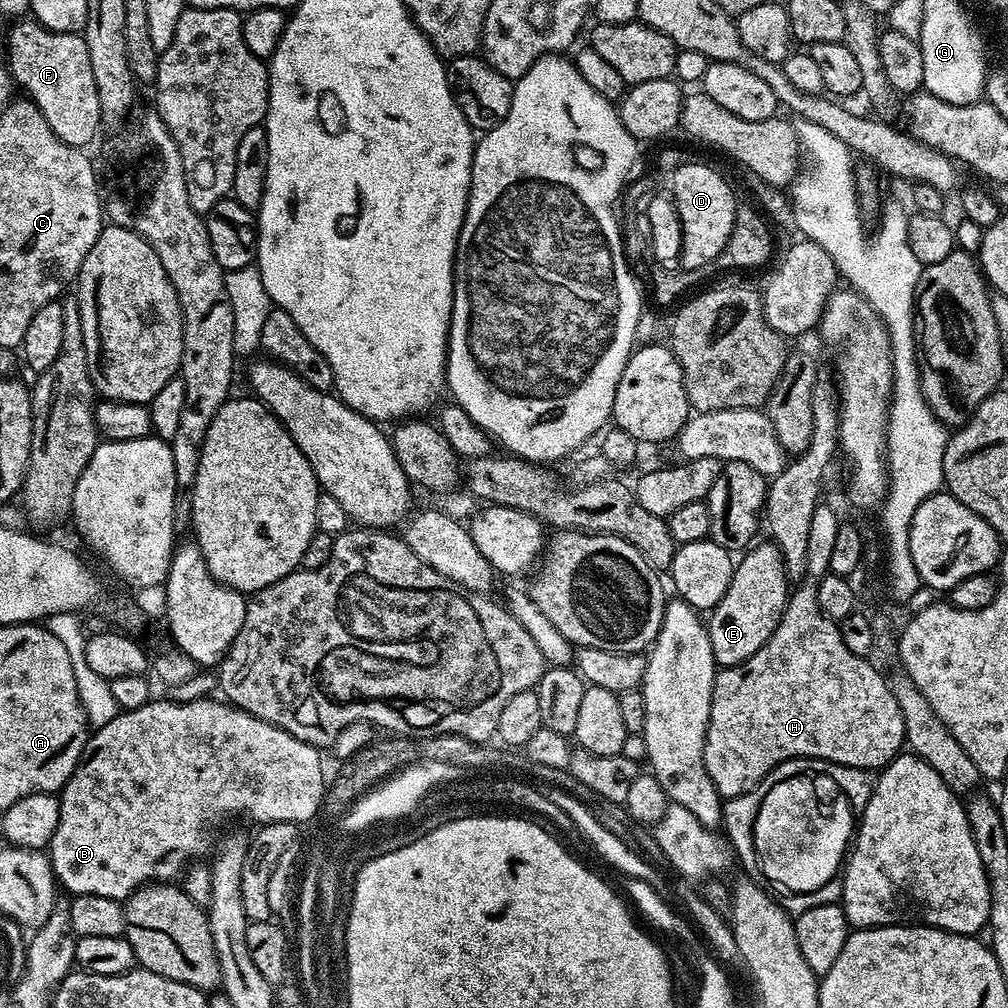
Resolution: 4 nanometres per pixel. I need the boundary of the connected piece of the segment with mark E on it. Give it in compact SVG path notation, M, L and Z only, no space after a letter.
M774 542L767 543L749 547L735 561L730 586L726 594L722 594L722 602L711 609L709 616L712 617L707 617L710 650L720 668L744 664L751 656L758 654L784 616L784 607L790 595L790 581L778 546Z

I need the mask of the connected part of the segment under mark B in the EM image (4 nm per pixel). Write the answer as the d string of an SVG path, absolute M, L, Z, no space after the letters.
M153 698L138 710L121 711L113 720L106 722L106 726L95 729L89 735L88 745L84 748L83 756L80 757L80 765L72 771L72 777L64 783L59 793L58 830L54 830L52 843L46 849L52 862L52 875L56 877L63 891L65 888L66 891L72 892L73 897L101 896L123 902L146 884L175 881L193 861L204 858L212 848L212 831L215 830L216 823L226 819L227 816L245 816L246 819L253 820L253 825L256 826L299 825L300 820L308 820L316 811L321 811L326 795L324 764L320 761L321 749L315 744L307 744L294 738L286 730L270 722L254 718L241 708L233 708L223 699L212 699L216 698L201 698L179 704L175 698L168 698L168 700Z

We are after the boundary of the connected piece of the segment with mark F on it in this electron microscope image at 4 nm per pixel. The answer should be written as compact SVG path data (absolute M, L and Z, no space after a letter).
M24 18L21 24L16 24L8 32L8 57L6 63L12 79L16 81L17 89L27 99L38 106L42 118L50 122L50 130L75 148L84 148L96 136L100 128L100 103L98 102L98 86L94 82L94 70L90 67L90 50L86 50L83 35L74 32L52 32L43 28L35 19Z

